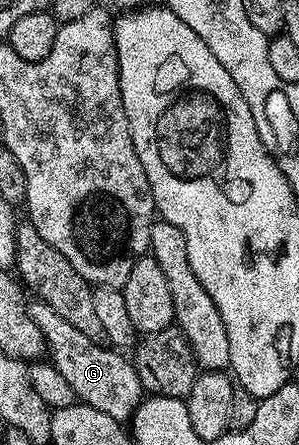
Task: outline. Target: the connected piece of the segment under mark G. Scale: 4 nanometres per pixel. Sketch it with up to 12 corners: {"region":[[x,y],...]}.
{"region":[[29,302],[75,398],[129,422],[144,400],[133,360]]}

